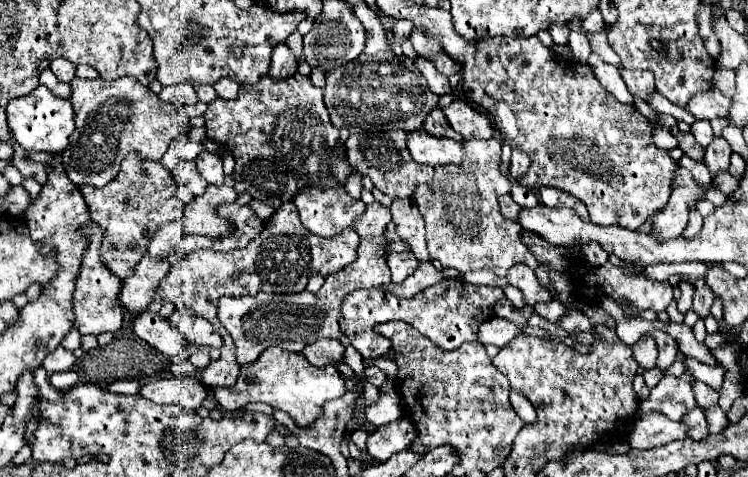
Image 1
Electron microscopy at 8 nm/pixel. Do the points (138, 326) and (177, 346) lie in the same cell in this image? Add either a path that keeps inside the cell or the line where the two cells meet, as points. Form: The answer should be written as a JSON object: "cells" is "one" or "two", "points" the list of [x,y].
{"cells":"one","points":[[151,338]]}

